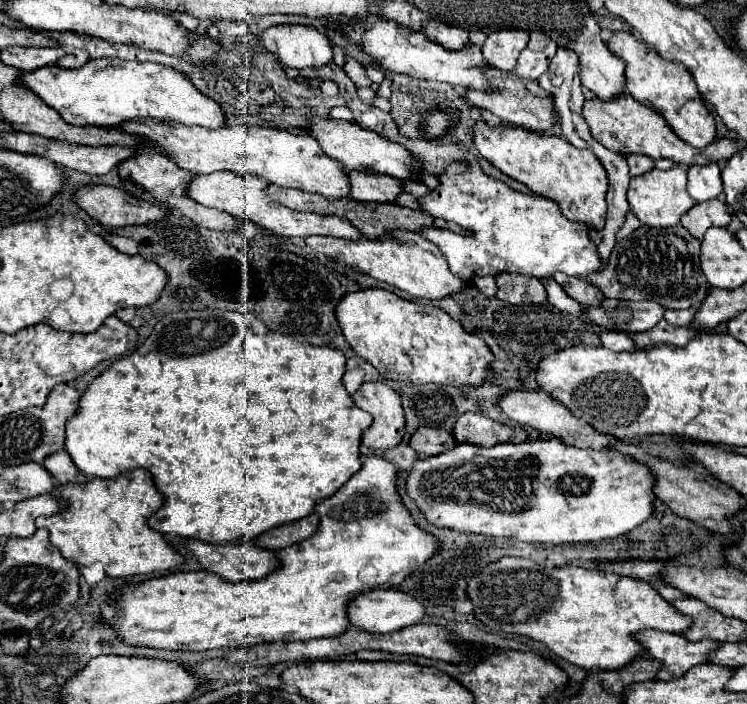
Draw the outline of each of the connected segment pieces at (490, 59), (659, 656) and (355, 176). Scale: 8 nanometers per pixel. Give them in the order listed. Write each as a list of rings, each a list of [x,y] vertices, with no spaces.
[[[501,30],[499,34],[489,34],[481,50],[489,66],[503,72],[513,72],[517,58],[527,42],[529,34],[525,34],[523,30]]]
[[[645,630],[635,634],[635,638],[645,644],[651,658],[663,662],[663,670],[657,674],[659,680],[675,680],[685,676],[693,666],[709,662],[709,654],[715,652],[721,644],[717,640],[691,642],[681,634]]]
[[[349,170],[347,172],[353,200],[365,202],[395,202],[395,196],[401,192],[401,182],[387,174],[373,174],[367,170]]]

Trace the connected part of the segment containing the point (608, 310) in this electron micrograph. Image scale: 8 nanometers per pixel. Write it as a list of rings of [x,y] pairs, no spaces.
[[[603,298],[601,308],[583,308],[583,314],[595,326],[615,332],[645,332],[663,318],[663,306],[657,302],[629,302]]]

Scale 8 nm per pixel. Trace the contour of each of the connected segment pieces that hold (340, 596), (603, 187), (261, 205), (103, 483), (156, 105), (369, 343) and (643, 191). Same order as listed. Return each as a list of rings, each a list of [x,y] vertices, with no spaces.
[[[367,456],[361,470],[357,474],[353,474],[335,494],[333,498],[327,498],[323,502],[319,502],[315,506],[317,514],[321,516],[321,524],[317,534],[313,534],[311,538],[297,542],[285,550],[279,550],[277,556],[281,558],[281,568],[275,570],[273,574],[265,576],[263,580],[245,580],[245,582],[227,582],[217,574],[211,574],[207,570],[199,570],[199,572],[175,572],[175,574],[167,574],[161,578],[151,578],[149,582],[143,582],[139,586],[131,586],[127,584],[123,588],[123,592],[119,594],[117,602],[111,602],[109,606],[103,608],[103,620],[113,624],[113,628],[119,632],[119,636],[127,642],[127,644],[135,644],[135,646],[151,646],[151,648],[163,648],[163,650],[211,650],[211,648],[241,648],[241,646],[257,646],[263,642],[293,642],[293,640],[313,640],[313,638],[325,638],[325,636],[337,636],[343,634],[349,628],[349,602],[359,596],[365,594],[367,590],[375,590],[375,588],[395,588],[401,582],[405,582],[407,578],[411,578],[411,574],[421,568],[429,558],[433,558],[437,554],[437,550],[441,550],[441,544],[437,542],[437,538],[425,530],[421,530],[411,512],[405,508],[399,490],[397,490],[397,466],[383,458],[383,456]]]
[[[487,122],[475,124],[475,146],[479,154],[489,160],[503,174],[525,184],[539,196],[551,198],[559,204],[561,214],[571,222],[583,222],[601,230],[605,224],[605,194],[609,188],[607,172],[601,162],[589,150],[579,150],[571,142],[551,136],[537,134],[525,128],[499,126],[491,128]]]
[[[213,172],[213,174],[195,176],[191,180],[189,188],[187,188],[187,196],[191,200],[203,204],[203,206],[227,212],[233,218],[251,220],[251,222],[275,232],[281,238],[305,238],[305,236],[311,236],[311,234],[335,236],[335,238],[353,238],[353,240],[361,238],[361,234],[357,234],[357,230],[353,230],[353,226],[349,226],[349,222],[345,222],[345,218],[319,216],[319,214],[313,214],[313,212],[289,210],[289,208],[273,202],[263,192],[263,188],[265,188],[265,184],[257,176],[237,176],[233,172]]]
[[[133,470],[125,472],[121,478],[111,480],[91,480],[87,484],[69,484],[59,486],[55,494],[67,502],[67,510],[61,514],[55,514],[51,518],[37,518],[37,528],[47,528],[51,544],[61,550],[61,554],[79,564],[79,566],[91,566],[93,562],[103,562],[105,574],[109,578],[129,578],[133,574],[151,574],[155,570],[175,570],[179,568],[185,558],[173,550],[161,532],[149,528],[149,518],[165,504],[165,498],[157,490],[153,476],[147,470]]]
[[[103,58],[103,60],[89,60],[81,68],[69,70],[61,66],[43,66],[33,72],[21,72],[17,78],[19,86],[35,92],[47,106],[55,108],[65,122],[73,126],[107,126],[117,128],[125,120],[161,120],[161,122],[181,122],[185,126],[205,126],[205,128],[219,128],[223,126],[223,110],[217,102],[203,96],[181,72],[169,66],[153,64],[153,62],[125,62],[117,58]]]
[[[365,288],[345,294],[335,308],[337,322],[351,350],[371,362],[385,378],[401,382],[473,386],[481,384],[493,360],[489,346],[453,320],[445,310],[403,300],[383,288]]]
[[[675,164],[671,170],[653,168],[649,174],[631,178],[627,200],[631,212],[639,218],[639,222],[655,228],[667,228],[679,224],[681,214],[685,214],[689,208],[695,206],[695,202],[687,194],[687,168],[679,164]]]

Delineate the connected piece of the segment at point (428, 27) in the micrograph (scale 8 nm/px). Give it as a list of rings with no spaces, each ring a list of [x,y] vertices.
[[[437,20],[423,22],[423,34],[427,34],[433,42],[441,44],[447,50],[463,50],[469,46],[469,36],[465,30],[441,24]]]

